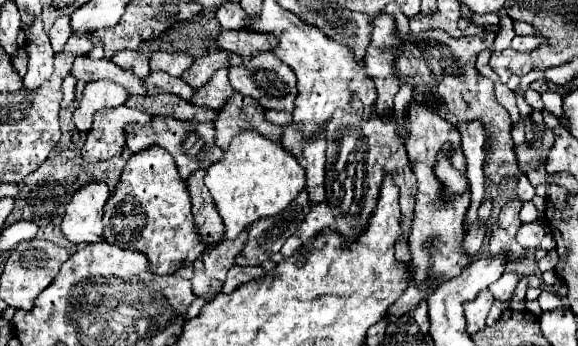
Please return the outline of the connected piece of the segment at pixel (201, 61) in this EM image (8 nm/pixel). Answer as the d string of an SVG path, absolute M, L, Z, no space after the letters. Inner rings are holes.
M221 50L217 54L207 54L203 58L197 58L193 62L193 66L181 78L191 88L197 90L199 86L205 86L211 80L211 74L215 74L215 70L219 70L219 68L231 68L231 66L241 66L241 64L243 64L241 56Z

